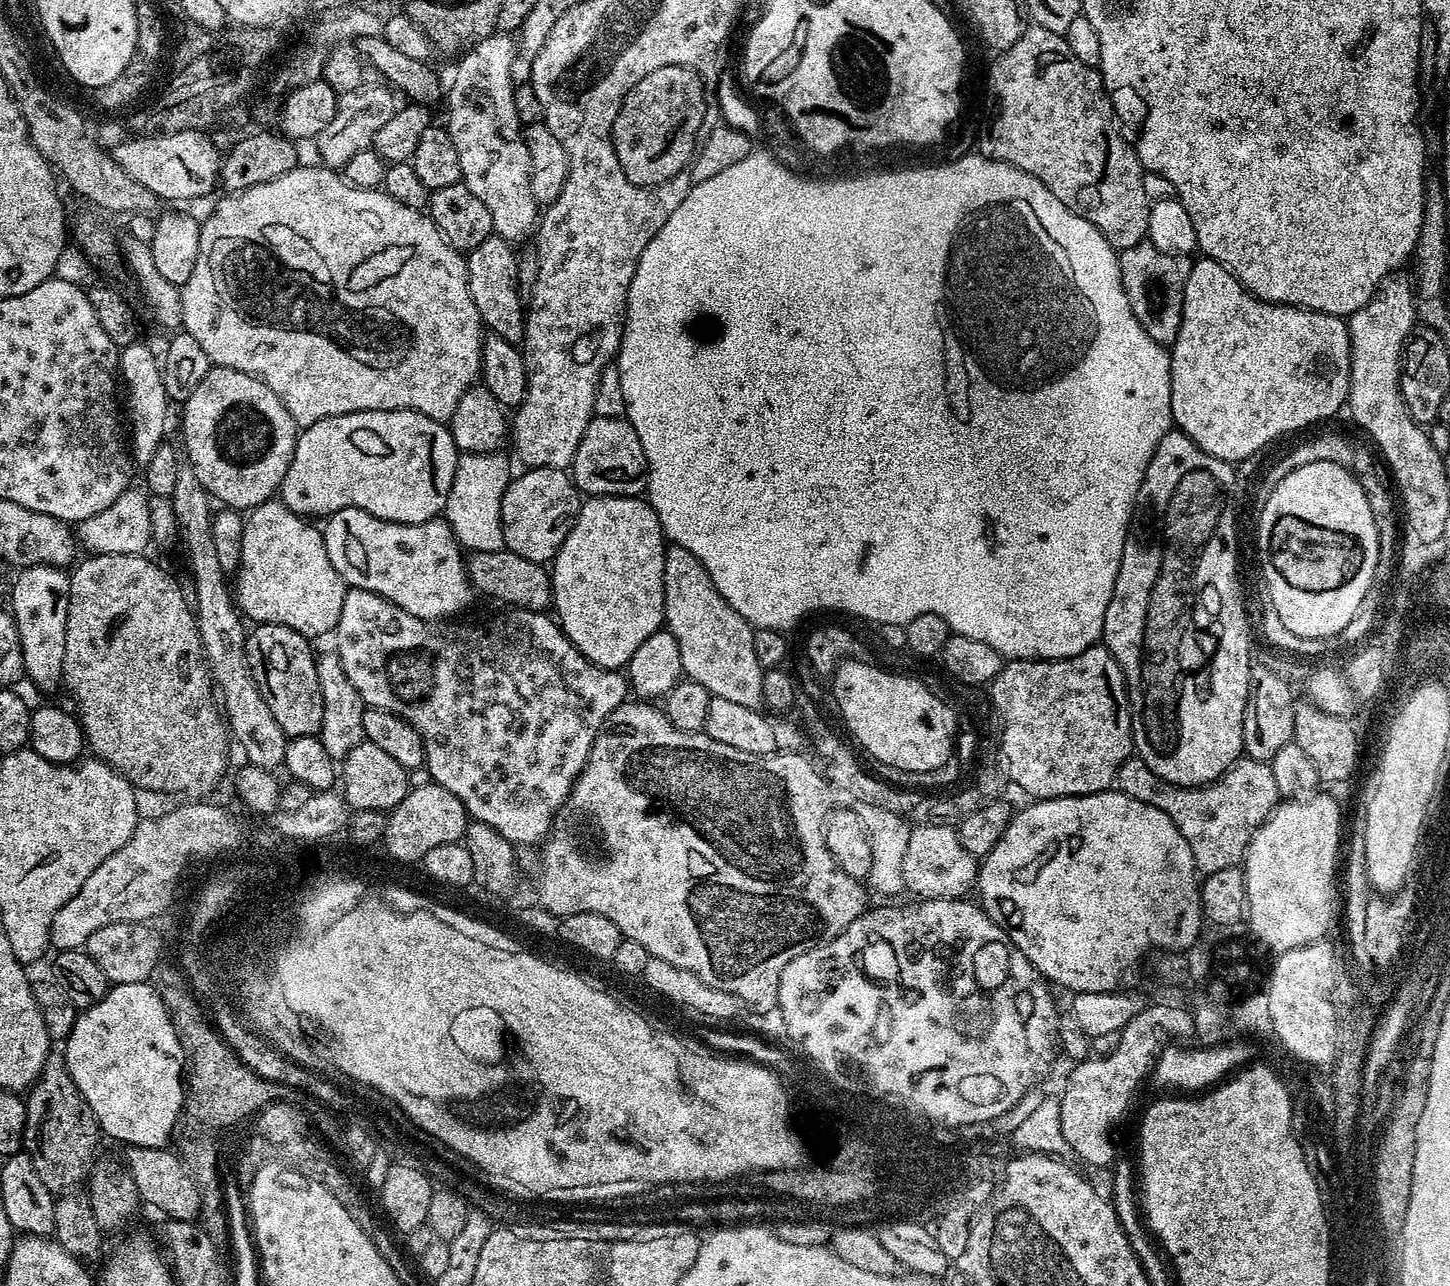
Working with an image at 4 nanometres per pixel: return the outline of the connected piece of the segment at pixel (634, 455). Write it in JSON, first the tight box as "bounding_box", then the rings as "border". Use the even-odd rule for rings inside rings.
{"bounding_box":[570,414,648,497],"border":[[[611,414],[593,415],[576,457],[570,465],[570,475],[581,493],[589,497],[640,496],[648,486],[648,458],[634,426],[626,418]]]}

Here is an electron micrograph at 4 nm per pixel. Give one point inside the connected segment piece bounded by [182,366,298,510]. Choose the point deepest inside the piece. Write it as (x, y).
(239, 486)

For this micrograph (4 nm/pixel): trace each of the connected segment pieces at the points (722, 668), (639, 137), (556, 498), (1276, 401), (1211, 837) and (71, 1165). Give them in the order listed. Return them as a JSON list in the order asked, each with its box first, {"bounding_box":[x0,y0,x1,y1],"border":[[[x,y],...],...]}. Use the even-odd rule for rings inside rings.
[{"bounding_box":[664,543,766,704],"border":[[[675,543],[664,554],[664,624],[678,642],[684,676],[687,679],[702,685],[712,696],[730,698],[739,704],[763,701],[766,669],[759,664],[755,653],[756,633],[752,625],[746,618],[742,618],[742,614],[738,614],[738,610],[734,610],[734,606],[730,606],[730,602],[726,602],[726,598],[722,598],[710,574],[706,574],[706,566],[702,566],[702,562],[698,562],[698,558],[690,554],[690,550]]]},{"bounding_box":[611,64,708,189],"border":[[[671,64],[640,80],[636,91],[631,93],[632,112],[625,111],[622,119],[613,123],[611,131],[618,160],[622,162],[622,170],[630,182],[642,188],[655,189],[675,180],[691,165],[698,151],[698,141],[705,131],[704,115],[708,112],[708,96],[704,93],[704,84],[700,79],[702,76],[697,69],[685,68],[683,64]]]},{"bounding_box":[500,468,569,562],"border":[[[528,468],[520,477],[513,479],[504,494],[500,517],[504,523],[504,543],[522,558],[530,559],[530,554],[546,554],[549,562],[556,559],[560,547],[568,535],[564,533],[564,479],[569,473],[559,468]]]},{"bounding_box":[1170,258,1352,462],"border":[[[1207,258],[1197,259],[1190,270],[1190,278],[1186,278],[1186,286],[1184,287],[1184,309],[1182,310],[1182,322],[1180,329],[1176,335],[1176,343],[1171,345],[1170,355],[1172,358],[1172,423],[1178,426],[1179,431],[1184,432],[1196,443],[1200,449],[1206,454],[1210,454],[1219,460],[1227,460],[1229,462],[1237,462],[1236,460],[1244,460],[1247,456],[1252,456],[1255,452],[1260,452],[1267,446],[1271,440],[1276,440],[1279,436],[1284,436],[1287,432],[1296,432],[1299,428],[1304,428],[1307,424],[1316,424],[1319,420],[1324,420],[1327,416],[1332,416],[1341,407],[1345,407],[1348,398],[1348,388],[1352,385],[1352,339],[1348,336],[1347,323],[1341,317],[1331,316],[1325,312],[1313,312],[1310,308],[1297,308],[1294,304],[1271,304],[1269,300],[1260,300],[1257,296],[1253,296],[1239,280],[1236,275],[1229,272],[1224,265],[1219,264],[1216,260],[1209,260]]]},{"bounding_box":[1115,758,1282,874],"border":[[[1129,758],[1122,762],[1118,770],[1115,787],[1138,802],[1146,802],[1162,810],[1172,819],[1174,826],[1178,826],[1182,838],[1186,838],[1196,863],[1197,873],[1200,874],[1237,867],[1248,852],[1248,844],[1251,843],[1252,836],[1268,821],[1269,816],[1276,811],[1282,800],[1282,793],[1274,778],[1271,763],[1251,758],[1237,760],[1217,780],[1198,788],[1181,788],[1179,784],[1166,782],[1161,776],[1154,774],[1154,770],[1150,770],[1150,766],[1146,766],[1144,760]]]},{"bounding_box":[23,1055,98,1194],"border":[[[49,1055],[39,1078],[27,1093],[26,1103],[23,1151],[27,1152],[30,1162],[34,1162],[34,1170],[38,1178],[42,1178],[42,1186],[54,1194],[79,1189],[87,1181],[98,1156],[98,1125],[78,1086],[74,1086],[74,1078],[70,1078],[63,1055]]]}]

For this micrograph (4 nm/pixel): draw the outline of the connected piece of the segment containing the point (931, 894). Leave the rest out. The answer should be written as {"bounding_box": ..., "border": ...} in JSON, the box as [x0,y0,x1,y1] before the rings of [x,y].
{"bounding_box":[902,824,978,900],"border":[[[916,824],[909,834],[909,846],[902,861],[902,877],[913,897],[920,900],[959,900],[978,884],[978,860],[962,846],[951,824]]]}

